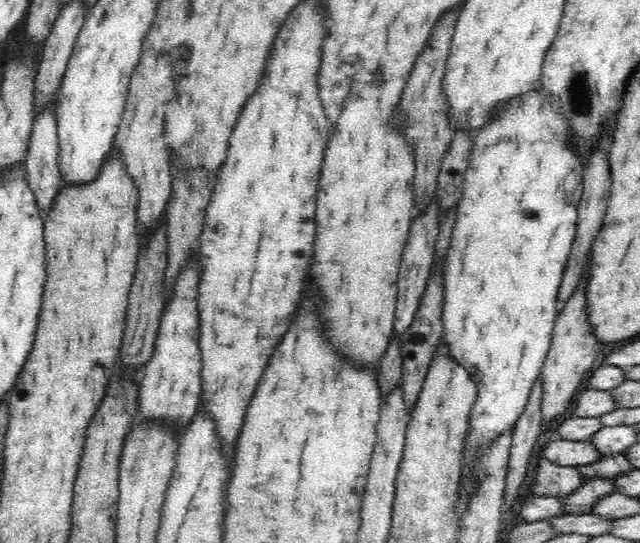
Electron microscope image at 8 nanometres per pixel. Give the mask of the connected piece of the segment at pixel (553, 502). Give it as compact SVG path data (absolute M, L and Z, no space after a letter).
M528 495L522 502L519 519L524 519L528 523L549 520L556 516L566 515L565 504L559 496L543 497L541 495Z

